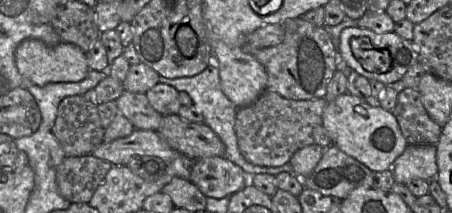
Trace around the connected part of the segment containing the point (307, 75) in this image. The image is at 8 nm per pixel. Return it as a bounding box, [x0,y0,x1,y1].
[254,18,340,100]

